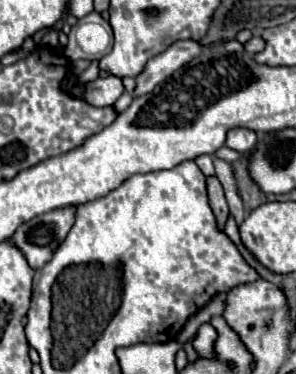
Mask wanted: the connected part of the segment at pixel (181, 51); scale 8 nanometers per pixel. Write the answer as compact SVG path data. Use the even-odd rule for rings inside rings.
M180 40L172 44L160 56L152 58L146 64L144 72L136 76L134 94L142 96L142 94L152 92L154 86L158 86L164 78L168 78L172 72L176 72L184 64L188 64L188 60L192 60L192 56L198 56L200 52L202 52L202 44L198 40Z

